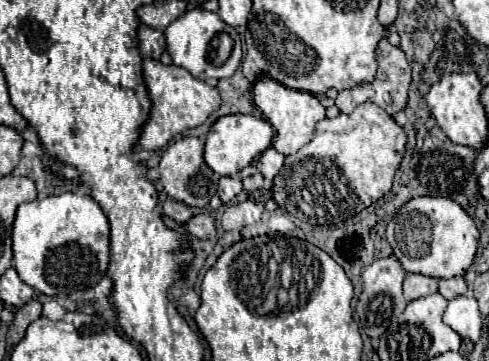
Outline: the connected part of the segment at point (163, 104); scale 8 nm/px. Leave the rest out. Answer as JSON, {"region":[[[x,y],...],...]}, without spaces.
{"region":[[[143,59],[143,77],[151,97],[151,117],[143,125],[137,149],[163,149],[171,139],[187,129],[203,125],[221,105],[221,95],[217,87],[195,79],[187,69],[177,65],[161,65],[157,59]]]}

